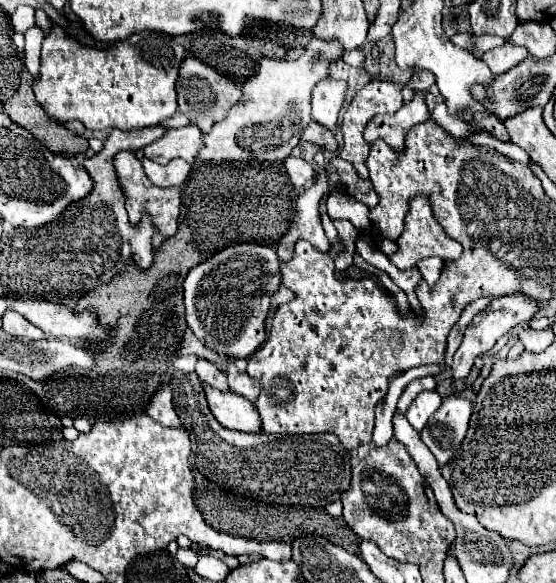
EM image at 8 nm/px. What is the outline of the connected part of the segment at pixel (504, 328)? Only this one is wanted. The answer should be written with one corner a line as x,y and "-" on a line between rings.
513,293
513,295
505,295
505,297
497,297
491,301
491,305
487,309
483,309
481,313
477,313
477,317
471,321
471,325
467,325
465,335
463,335
463,343
461,347
455,351
453,355
453,365
451,365
451,373
455,379
465,379
473,367
473,361
477,355
487,353
495,341
505,335
509,329
529,323
529,319
533,319
539,311
539,305
535,299
529,299
523,293

